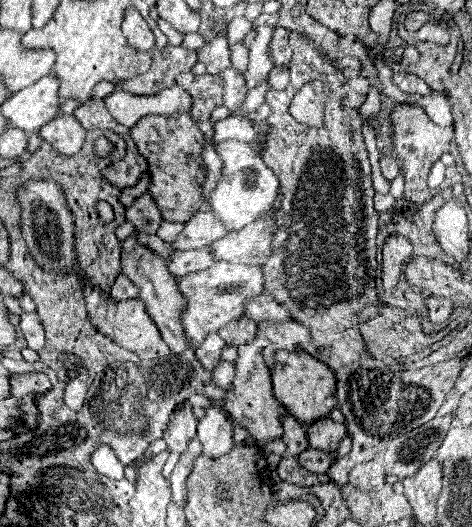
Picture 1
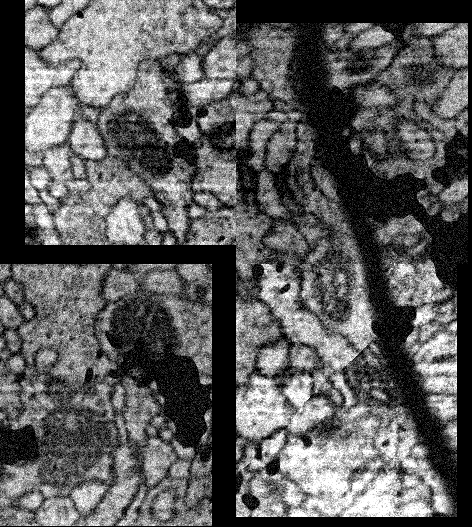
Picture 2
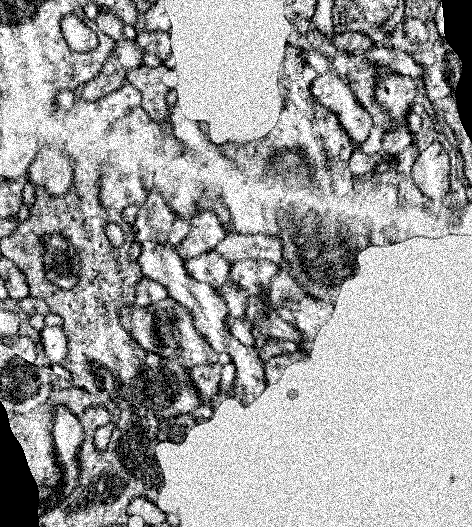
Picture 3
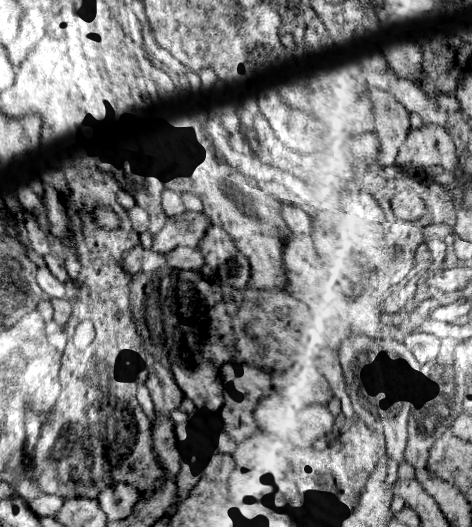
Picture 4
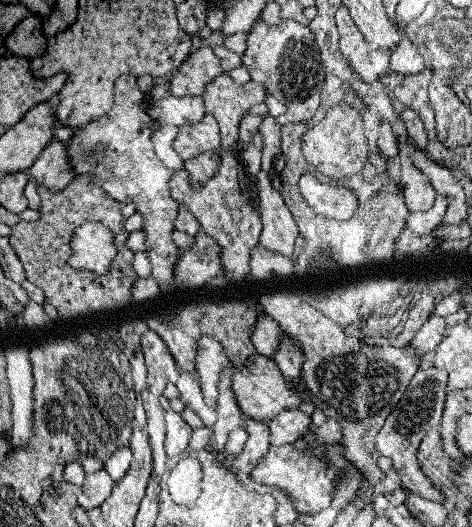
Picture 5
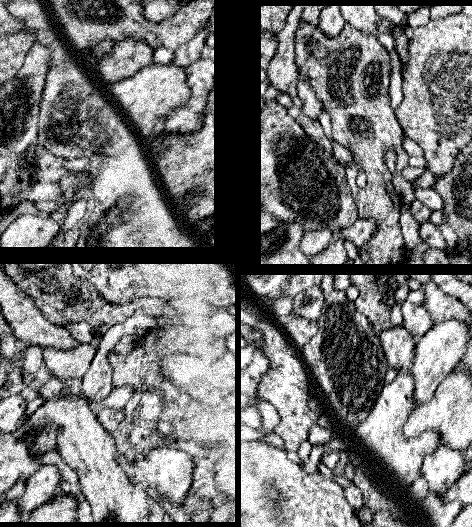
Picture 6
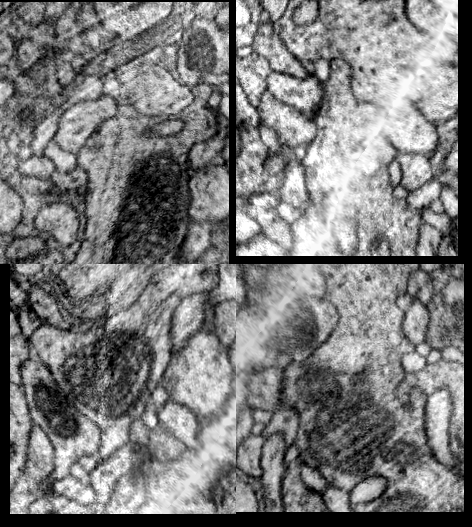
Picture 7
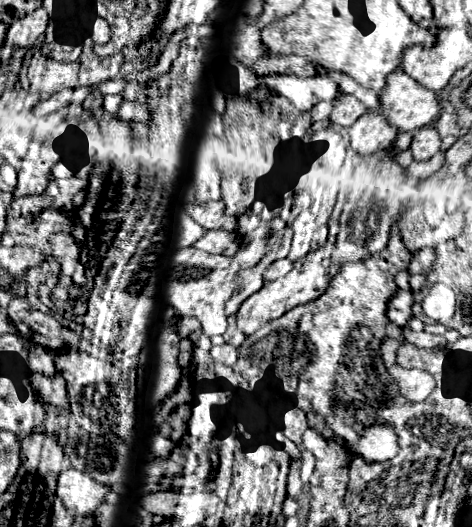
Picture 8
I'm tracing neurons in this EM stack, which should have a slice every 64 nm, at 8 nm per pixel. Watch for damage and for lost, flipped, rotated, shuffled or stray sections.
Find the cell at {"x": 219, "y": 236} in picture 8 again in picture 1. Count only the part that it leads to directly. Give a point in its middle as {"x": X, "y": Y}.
{"x": 182, "y": 262}

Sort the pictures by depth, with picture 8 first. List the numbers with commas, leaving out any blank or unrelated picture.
8, 1, 3, 7, 5, 2, 4, 6

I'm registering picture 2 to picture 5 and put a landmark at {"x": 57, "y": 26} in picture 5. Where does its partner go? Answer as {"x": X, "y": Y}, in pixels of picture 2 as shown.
{"x": 71, "y": 11}

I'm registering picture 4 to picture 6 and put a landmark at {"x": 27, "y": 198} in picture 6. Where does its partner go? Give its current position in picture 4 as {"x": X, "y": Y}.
{"x": 438, "y": 311}

